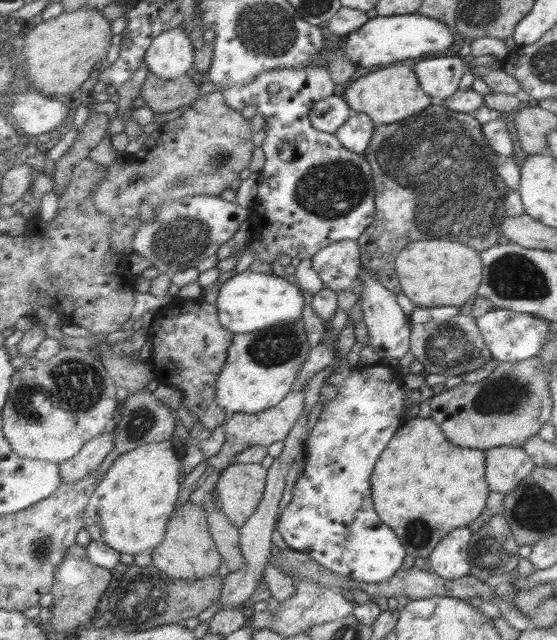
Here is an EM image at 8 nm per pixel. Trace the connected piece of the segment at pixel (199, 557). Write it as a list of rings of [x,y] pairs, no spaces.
[[[186,502],[177,506],[165,542],[152,553],[153,565],[173,578],[188,580],[190,582],[214,577],[220,571],[222,563],[226,560],[214,539],[210,527],[207,511],[203,506]]]

